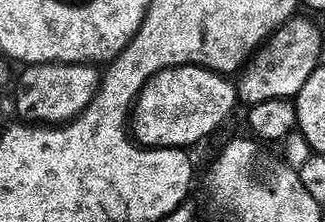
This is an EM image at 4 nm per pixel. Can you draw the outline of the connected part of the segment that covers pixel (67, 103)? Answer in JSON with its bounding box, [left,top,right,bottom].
[16,65,102,127]

